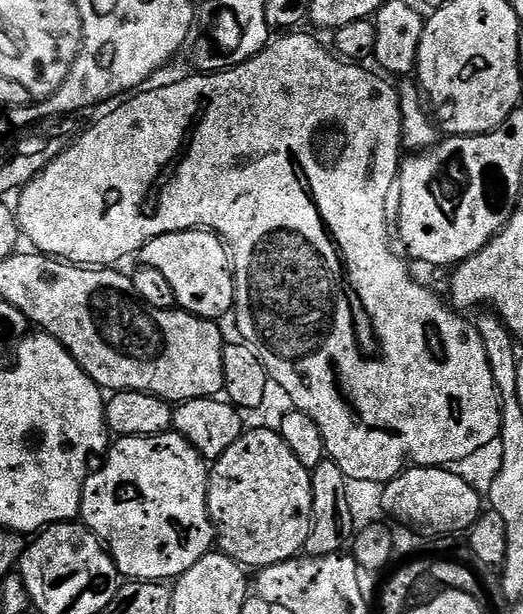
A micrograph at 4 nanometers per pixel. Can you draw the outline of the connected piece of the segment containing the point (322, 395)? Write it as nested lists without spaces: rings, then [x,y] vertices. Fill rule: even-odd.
[[[290,31],[285,35],[279,36],[279,39],[271,40],[262,52],[256,54],[252,59],[248,59],[242,65],[238,65],[235,69],[225,69],[223,73],[204,73],[201,75],[193,75],[194,77],[186,77],[183,81],[174,81],[171,85],[162,85],[159,89],[147,88],[145,91],[138,91],[129,99],[123,100],[123,105],[115,104],[107,117],[102,117],[75,145],[67,144],[62,152],[58,154],[57,159],[52,163],[48,163],[48,167],[42,173],[37,173],[36,176],[22,186],[17,194],[16,200],[16,216],[18,218],[18,227],[23,238],[26,237],[31,241],[33,248],[37,252],[45,253],[48,257],[57,257],[69,264],[80,265],[83,267],[114,267],[125,257],[141,254],[142,249],[148,241],[156,239],[165,233],[175,233],[176,231],[184,231],[185,229],[209,229],[212,233],[217,233],[226,243],[227,249],[230,250],[230,263],[234,266],[234,307],[233,312],[238,313],[238,329],[242,332],[241,340],[249,345],[258,357],[266,365],[266,371],[270,375],[271,382],[275,386],[286,392],[286,397],[291,402],[293,408],[299,409],[304,415],[308,415],[308,419],[314,420],[316,427],[320,427],[320,435],[324,435],[324,447],[329,460],[336,463],[336,467],[340,467],[340,471],[344,471],[344,475],[351,481],[379,481],[385,483],[393,480],[394,477],[400,476],[402,471],[411,463],[417,463],[419,466],[445,466],[448,463],[453,463],[456,460],[465,459],[468,455],[472,455],[474,451],[484,447],[485,444],[491,443],[500,437],[502,432],[502,406],[500,404],[500,394],[497,387],[494,386],[494,376],[492,375],[492,367],[488,367],[488,355],[484,351],[484,343],[480,339],[477,328],[473,324],[470,325],[465,321],[465,316],[459,315],[445,300],[442,301],[429,289],[426,285],[421,285],[420,282],[414,281],[414,277],[410,274],[410,269],[394,254],[394,249],[390,246],[390,237],[392,241],[392,221],[386,218],[386,208],[391,208],[392,194],[396,189],[396,182],[400,172],[400,166],[404,160],[404,146],[402,144],[402,116],[400,115],[400,99],[398,98],[398,90],[385,76],[379,75],[377,72],[369,73],[366,67],[358,63],[351,63],[337,55],[329,48],[326,49],[314,37],[309,37],[306,31]],[[325,125],[339,125],[342,128],[342,137],[346,140],[346,146],[342,149],[342,154],[338,157],[338,162],[335,165],[325,165],[318,158],[318,153],[314,150],[314,136],[321,131]]]

